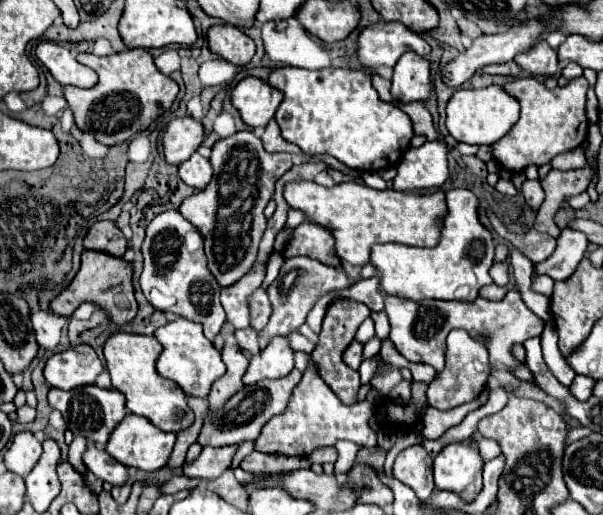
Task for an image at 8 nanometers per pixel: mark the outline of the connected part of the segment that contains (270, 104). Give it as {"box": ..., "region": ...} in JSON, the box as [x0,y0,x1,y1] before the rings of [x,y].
{"box":[231,76,283,128],"region":[[[247,76],[239,82],[239,86],[235,86],[231,100],[241,112],[243,122],[257,128],[265,126],[273,118],[283,94],[279,94],[279,90],[275,90],[275,86],[271,86],[267,80]]]}

